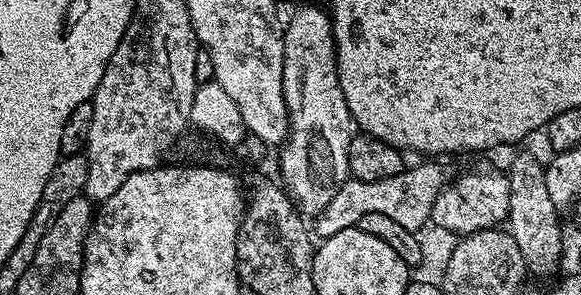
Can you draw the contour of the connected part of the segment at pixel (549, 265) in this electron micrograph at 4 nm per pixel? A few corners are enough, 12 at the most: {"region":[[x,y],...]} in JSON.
{"region":[[510,161],[508,232],[531,274],[562,261],[543,162]]}

